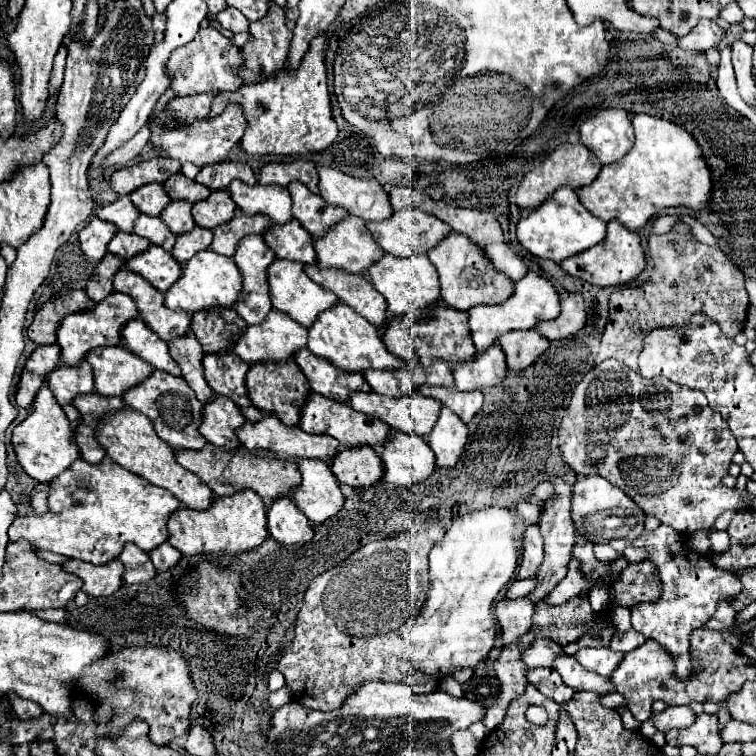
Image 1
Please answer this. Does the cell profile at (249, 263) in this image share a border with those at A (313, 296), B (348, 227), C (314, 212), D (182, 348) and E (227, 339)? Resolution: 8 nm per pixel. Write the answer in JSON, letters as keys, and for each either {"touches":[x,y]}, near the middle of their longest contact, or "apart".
{"A":{"touches":[267,282]},"B":"apart","C":"apart","D":"apart","E":{"touches":[239,315]}}

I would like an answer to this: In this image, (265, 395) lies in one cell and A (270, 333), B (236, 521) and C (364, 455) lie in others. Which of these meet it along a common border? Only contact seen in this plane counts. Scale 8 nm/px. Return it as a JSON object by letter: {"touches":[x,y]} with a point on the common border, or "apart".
{"A":{"touches":[271,360]},"B":"apart","C":"apart"}

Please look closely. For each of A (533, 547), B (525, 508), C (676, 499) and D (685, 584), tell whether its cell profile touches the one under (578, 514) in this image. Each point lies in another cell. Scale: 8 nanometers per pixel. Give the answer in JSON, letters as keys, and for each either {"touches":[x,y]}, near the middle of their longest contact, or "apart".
{"A":"apart","B":"apart","C":{"touches":[616,487]},"D":{"touches":[638,537]}}

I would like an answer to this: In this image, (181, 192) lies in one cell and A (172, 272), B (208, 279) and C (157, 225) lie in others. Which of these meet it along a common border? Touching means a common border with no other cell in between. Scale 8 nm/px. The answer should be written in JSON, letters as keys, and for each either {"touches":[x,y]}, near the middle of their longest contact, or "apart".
{"A":"apart","B":"apart","C":"apart"}

